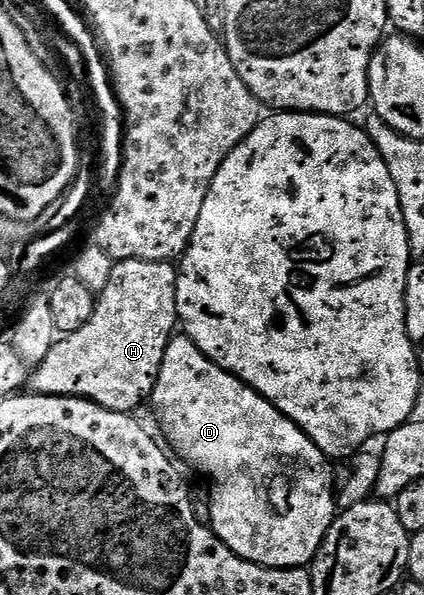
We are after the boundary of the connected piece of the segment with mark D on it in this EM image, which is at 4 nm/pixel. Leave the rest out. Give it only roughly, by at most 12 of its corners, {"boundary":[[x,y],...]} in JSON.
{"boundary":[[171,337],[149,404],[211,476],[209,527],[265,568],[314,561],[328,457]]}

